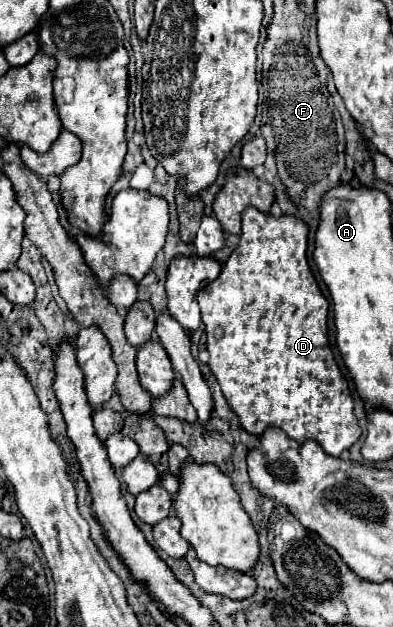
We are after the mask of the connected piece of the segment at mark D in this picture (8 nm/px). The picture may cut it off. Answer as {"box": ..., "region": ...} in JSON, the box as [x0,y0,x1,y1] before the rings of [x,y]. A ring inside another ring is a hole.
{"box":[197,207,361,457],"region":[[[247,207],[247,211],[243,211],[243,233],[241,233],[241,241],[237,245],[237,249],[231,253],[231,257],[227,259],[227,263],[221,269],[221,275],[209,283],[205,289],[199,291],[197,301],[201,307],[201,321],[205,323],[205,333],[207,333],[207,351],[209,351],[209,369],[215,375],[229,407],[235,411],[235,415],[241,421],[241,427],[245,431],[249,431],[255,437],[261,437],[263,431],[267,427],[279,427],[281,431],[285,431],[291,439],[295,439],[297,443],[305,443],[307,439],[317,441],[323,451],[331,457],[339,457],[343,451],[347,451],[353,443],[359,441],[361,437],[361,427],[357,423],[355,417],[355,401],[351,397],[349,391],[349,383],[343,379],[341,369],[337,367],[337,361],[329,349],[329,341],[327,341],[327,309],[329,303],[323,297],[323,293],[319,291],[319,285],[309,269],[307,263],[307,233],[309,227],[297,219],[295,215],[283,215],[279,219],[275,219],[271,213],[261,213],[255,207]]]}

